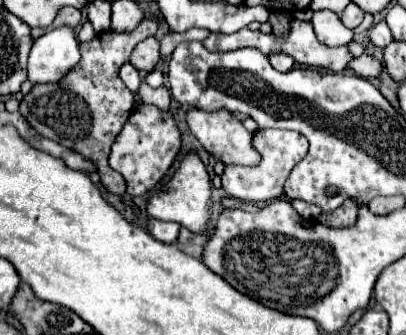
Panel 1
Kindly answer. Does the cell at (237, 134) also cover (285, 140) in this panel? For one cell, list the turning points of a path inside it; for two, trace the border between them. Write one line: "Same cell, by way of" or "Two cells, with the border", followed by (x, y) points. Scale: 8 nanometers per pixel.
Two cells, with the border (226, 165), (252, 167), (258, 164), (260, 155), (252, 146), (253, 135)

